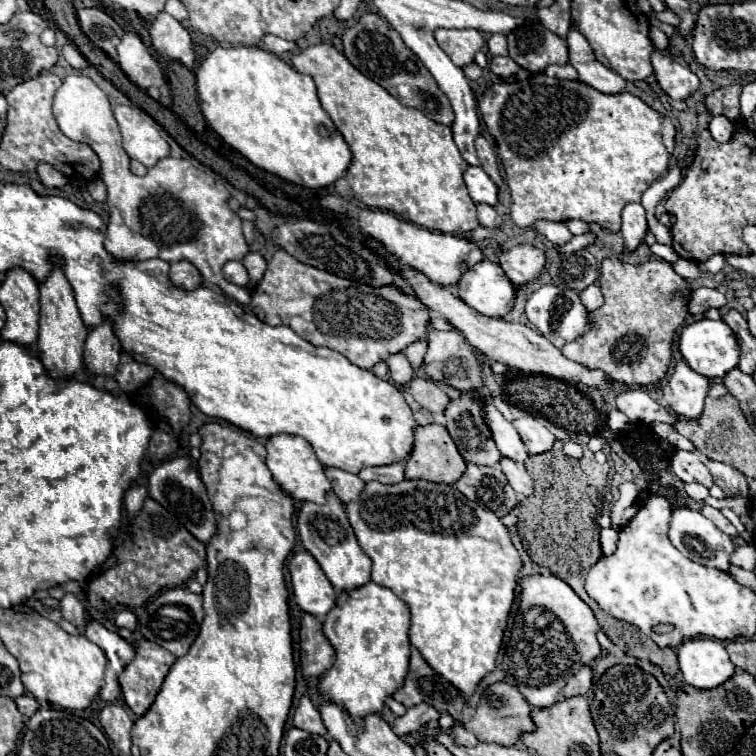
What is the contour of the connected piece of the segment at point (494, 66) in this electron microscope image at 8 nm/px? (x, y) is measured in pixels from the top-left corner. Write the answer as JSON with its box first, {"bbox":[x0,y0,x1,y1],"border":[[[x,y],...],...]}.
{"bbox":[489,56,519,78],"border":[[[493,56],[489,62],[489,68],[501,78],[511,78],[519,72],[519,66],[509,56]]]}

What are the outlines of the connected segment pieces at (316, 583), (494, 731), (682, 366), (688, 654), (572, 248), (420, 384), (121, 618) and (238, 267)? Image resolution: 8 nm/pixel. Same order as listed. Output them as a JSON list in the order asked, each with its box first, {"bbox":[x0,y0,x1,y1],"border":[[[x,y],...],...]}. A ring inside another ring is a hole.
[{"bbox":[289,552,337,616],"border":[[[297,552],[289,560],[293,594],[301,610],[313,616],[325,616],[335,608],[337,590],[321,570],[311,552]]]},{"bbox":[465,682,535,746],"border":[[[497,682],[483,692],[483,698],[477,706],[475,716],[465,724],[469,732],[473,732],[481,742],[499,744],[499,746],[515,746],[525,732],[533,732],[535,724],[531,720],[531,706],[525,696],[507,682]]]},{"bbox":[663,360,709,418],"border":[[[685,360],[675,364],[663,398],[671,410],[687,418],[697,418],[703,412],[703,402],[709,392],[709,378],[695,372]]]},{"bbox":[677,638,735,690],"border":[[[715,638],[687,640],[677,648],[677,656],[685,682],[701,690],[717,688],[735,672],[723,642]]]},{"bbox":[557,232,597,252],"border":[[[587,232],[587,234],[581,234],[581,236],[575,236],[571,242],[567,242],[565,246],[557,246],[559,252],[577,252],[577,250],[583,250],[583,248],[589,248],[597,242],[597,234],[593,232]]]},{"bbox":[407,376,449,414],"border":[[[421,376],[413,378],[409,382],[407,390],[431,414],[443,414],[445,408],[447,408],[447,404],[449,404],[447,394],[433,380],[429,380],[429,378],[421,378]]]},{"bbox":[115,610,137,630],"border":[[[123,610],[123,612],[119,612],[119,614],[117,614],[115,624],[117,624],[119,628],[129,628],[129,630],[135,630],[137,618],[135,618],[135,614],[133,614],[131,610]]]},{"bbox":[223,260,249,286],"border":[[[237,260],[227,262],[227,264],[223,266],[223,274],[225,274],[225,278],[227,278],[229,282],[233,282],[233,284],[237,284],[237,286],[247,286],[247,282],[249,282],[249,276],[247,276],[245,266],[243,266],[241,262],[237,262]]]}]

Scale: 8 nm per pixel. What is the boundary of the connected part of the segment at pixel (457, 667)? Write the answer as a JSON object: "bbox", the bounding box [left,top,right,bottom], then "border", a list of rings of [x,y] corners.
{"bbox":[347,480,523,696],"border":[[[403,480],[401,484],[379,484],[379,482],[369,482],[365,486],[365,490],[361,492],[359,500],[347,504],[347,516],[349,522],[355,530],[355,536],[359,540],[359,546],[363,548],[363,552],[373,560],[373,570],[371,570],[371,580],[391,588],[401,600],[405,600],[411,608],[411,628],[409,628],[409,640],[415,648],[419,648],[421,656],[427,660],[427,664],[431,664],[431,668],[435,668],[435,672],[439,672],[445,680],[449,680],[451,684],[455,684],[465,696],[471,696],[477,688],[477,684],[495,670],[495,658],[497,652],[501,648],[501,640],[503,640],[503,632],[507,628],[507,618],[511,612],[511,606],[515,602],[515,586],[517,586],[517,574],[523,568],[521,556],[517,552],[517,548],[511,542],[509,530],[507,526],[487,508],[477,506],[475,502],[467,500],[459,490],[453,492],[451,486],[447,484],[433,484],[433,482],[425,482],[425,480]]]}

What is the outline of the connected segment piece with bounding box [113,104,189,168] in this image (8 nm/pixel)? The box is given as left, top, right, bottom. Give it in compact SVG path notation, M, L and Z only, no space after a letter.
M119 104L113 108L113 114L121 128L123 150L129 154L129 158L151 168L169 154L169 146L171 156L189 158L187 152L164 129L161 129L159 134L155 124L147 120L137 106Z

